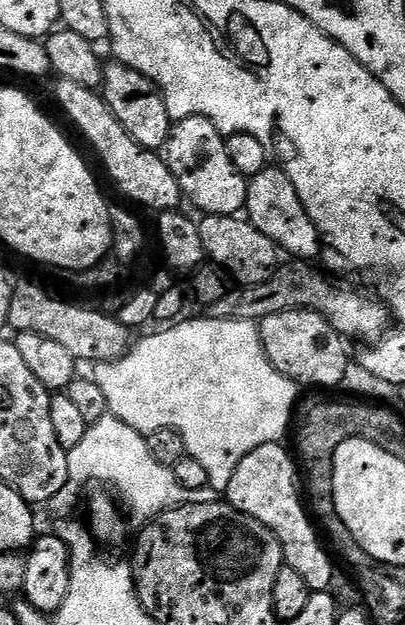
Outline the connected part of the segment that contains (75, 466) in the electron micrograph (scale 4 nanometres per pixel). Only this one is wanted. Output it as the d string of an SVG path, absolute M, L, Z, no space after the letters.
M106 414L99 422L91 424L87 434L83 434L83 442L68 449L68 453L70 485L85 484L88 480L110 484L120 503L126 509L129 507L141 522L148 522L182 504L216 504L219 500L219 494L211 487L187 490L187 486L175 478L172 468L159 466L159 462L151 458L148 439L112 414Z

